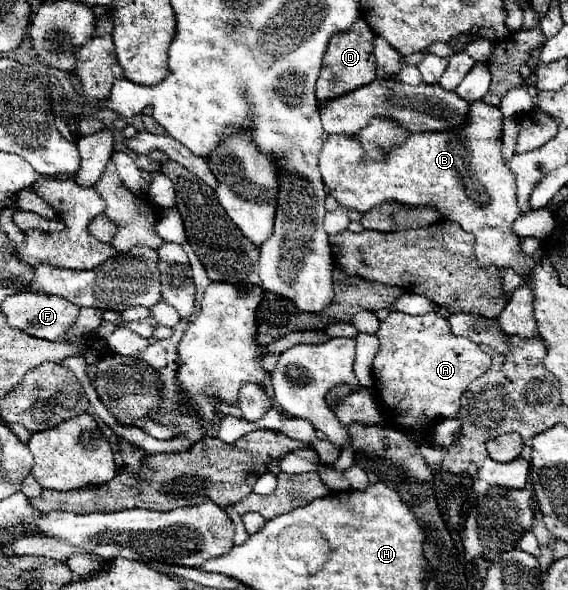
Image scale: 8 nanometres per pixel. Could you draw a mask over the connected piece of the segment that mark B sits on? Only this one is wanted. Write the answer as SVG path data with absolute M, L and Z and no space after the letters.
M479 100L471 104L469 122L463 128L449 132L409 134L403 144L399 144L389 152L389 156L385 156L385 160L363 160L365 156L363 148L359 140L353 136L345 136L345 134L329 136L319 154L319 170L327 194L331 194L339 202L339 208L325 214L325 232L339 234L347 230L351 222L349 210L357 210L365 214L375 206L391 200L405 206L431 206L437 208L441 216L457 222L465 232L471 232L475 236L475 256L481 266L495 264L497 268L513 268L523 276L531 274L529 260L521 252L521 244L519 244L521 238L511 228L513 222L521 216L521 210L517 206L513 172L509 170L507 162L501 156L501 124L503 124L501 110L497 106L489 106Z

